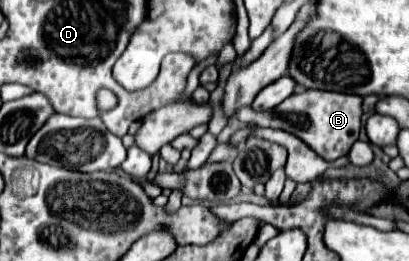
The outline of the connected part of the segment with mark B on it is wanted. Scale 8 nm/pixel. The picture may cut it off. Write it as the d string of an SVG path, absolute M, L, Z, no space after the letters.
M305 90L299 94L289 96L273 110L255 112L251 106L245 106L237 112L237 118L241 122L255 122L257 126L269 126L279 128L295 134L305 144L309 144L321 158L325 160L337 160L341 156L347 156L355 140L359 138L361 130L361 104L363 98L355 94L341 94L341 92L327 92L327 90Z

